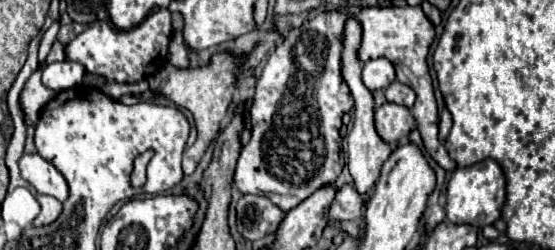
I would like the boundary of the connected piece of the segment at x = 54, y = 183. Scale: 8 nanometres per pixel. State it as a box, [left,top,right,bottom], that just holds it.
[19,154,69,202]

